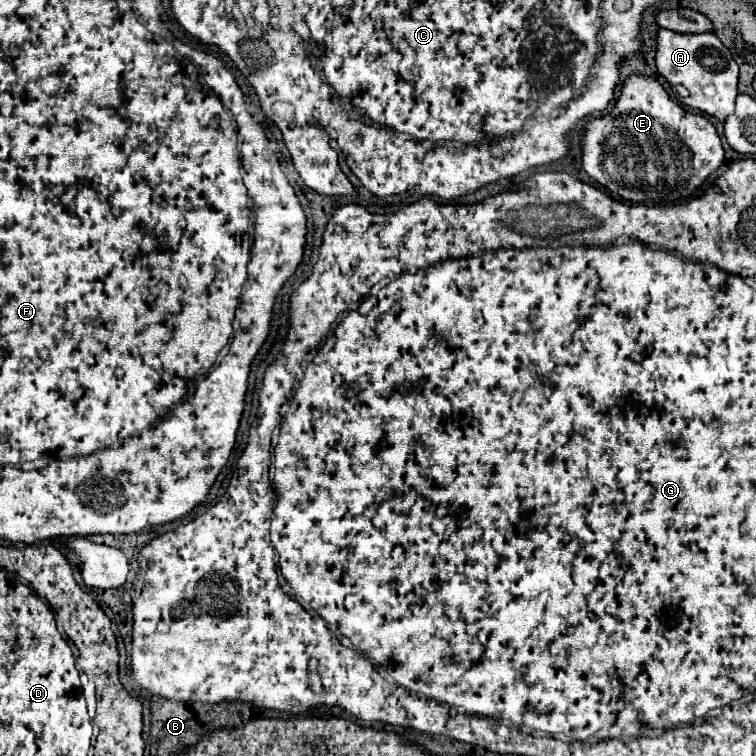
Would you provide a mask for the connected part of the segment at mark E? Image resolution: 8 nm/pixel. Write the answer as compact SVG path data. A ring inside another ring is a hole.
M632 74L620 92L612 110L588 124L582 138L582 166L586 174L604 186L612 196L632 204L672 206L688 202L700 186L722 166L724 150L716 128L702 114L692 114L680 104L672 102L668 92L652 78Z

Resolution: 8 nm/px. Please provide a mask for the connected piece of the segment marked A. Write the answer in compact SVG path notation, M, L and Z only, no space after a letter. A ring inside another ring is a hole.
M660 30L656 66L672 88L684 86L690 92L686 98L682 98L686 106L710 114L720 122L724 122L734 112L734 100L738 96L738 64L714 32L706 32L704 36L684 36Z

